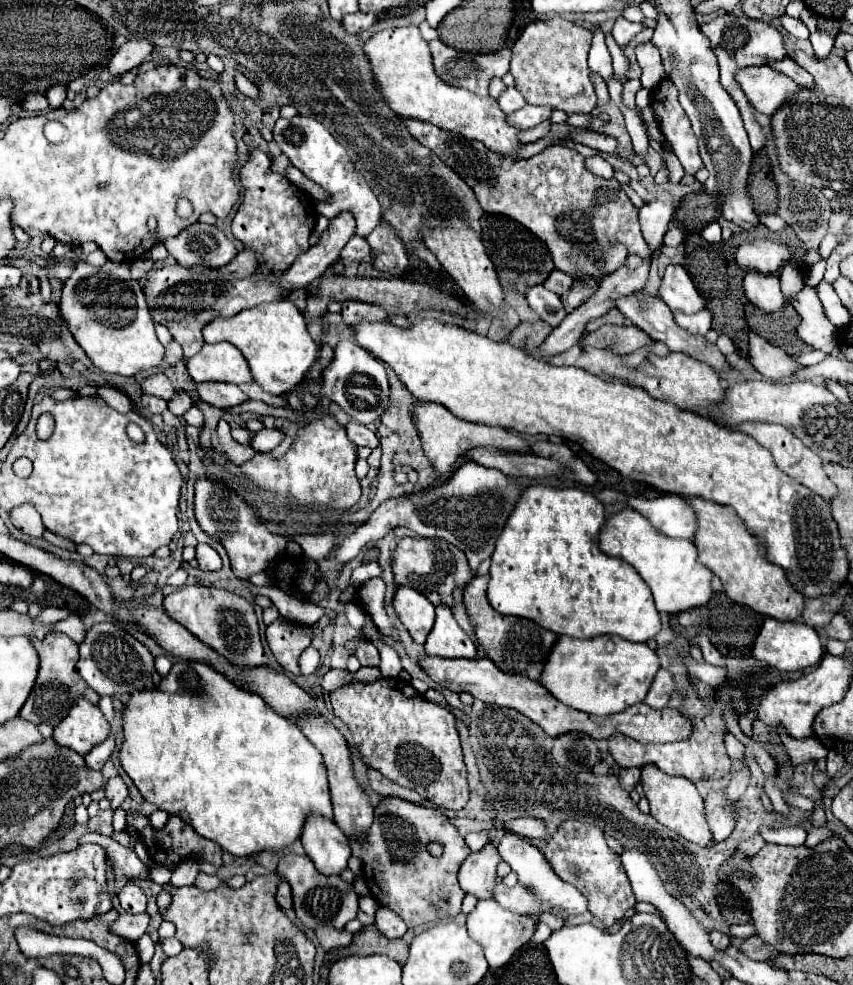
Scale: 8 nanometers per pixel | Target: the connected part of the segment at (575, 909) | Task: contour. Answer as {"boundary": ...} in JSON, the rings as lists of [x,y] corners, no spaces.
{"boundary":[[[507,830],[505,836],[501,838],[497,850],[499,850],[501,860],[507,862],[507,864],[511,866],[511,870],[517,874],[519,884],[525,886],[529,892],[533,892],[535,898],[539,900],[539,908],[541,908],[541,910],[539,910],[537,914],[533,914],[535,918],[539,918],[539,916],[545,914],[545,912],[553,912],[555,908],[561,908],[561,910],[565,910],[567,914],[583,914],[583,912],[587,912],[587,904],[585,904],[583,894],[581,894],[579,890],[575,890],[575,886],[571,886],[571,884],[563,882],[559,876],[555,876],[553,868],[551,868],[549,862],[543,858],[543,854],[541,854],[535,846],[523,842],[515,832]]]}

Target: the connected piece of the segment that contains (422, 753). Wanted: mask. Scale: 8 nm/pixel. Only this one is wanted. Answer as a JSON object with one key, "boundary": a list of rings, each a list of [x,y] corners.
{"boundary":[[[379,678],[371,684],[355,682],[343,686],[329,694],[333,712],[341,718],[353,734],[353,740],[361,752],[361,760],[369,766],[379,770],[385,778],[397,782],[399,786],[417,790],[425,800],[437,804],[439,808],[447,810],[461,810],[469,800],[469,786],[467,786],[467,770],[463,764],[463,752],[459,744],[457,720],[455,716],[419,694],[409,682],[401,678]]]}

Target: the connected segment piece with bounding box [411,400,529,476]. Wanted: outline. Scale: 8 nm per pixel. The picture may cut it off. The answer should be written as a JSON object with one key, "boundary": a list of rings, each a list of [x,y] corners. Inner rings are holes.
{"boundary":[[[417,400],[415,406],[411,408],[411,412],[413,412],[413,424],[417,426],[417,432],[421,438],[423,452],[433,462],[435,470],[441,476],[453,474],[453,470],[463,462],[463,452],[477,448],[477,446],[497,446],[497,448],[505,448],[505,450],[513,450],[513,452],[529,452],[527,442],[519,434],[509,432],[505,428],[497,428],[497,426],[473,424],[467,420],[461,420],[461,418],[449,414],[449,410],[437,402]]]}

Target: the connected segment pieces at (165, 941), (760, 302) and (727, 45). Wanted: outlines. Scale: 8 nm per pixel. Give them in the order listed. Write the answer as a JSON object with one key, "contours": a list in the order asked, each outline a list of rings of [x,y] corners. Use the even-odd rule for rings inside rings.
{"contours":[[[[175,936],[173,938],[159,938],[159,944],[161,944],[165,956],[175,956],[175,954],[179,954],[183,950],[181,942]]],[[[747,272],[743,278],[743,288],[747,298],[765,312],[781,310],[785,300],[779,290],[779,276],[777,274],[761,274],[761,272]]],[[[721,14],[721,16],[717,16],[709,24],[703,24],[701,32],[711,40],[711,46],[715,50],[715,54],[717,54],[717,60],[719,60],[721,86],[735,98],[735,104],[741,110],[741,116],[743,116],[743,122],[745,122],[745,130],[749,132],[751,148],[757,152],[757,150],[763,148],[765,136],[761,132],[761,126],[753,118],[753,106],[749,106],[745,94],[737,86],[735,72],[741,66],[761,66],[761,64],[769,64],[769,60],[785,58],[787,52],[785,52],[785,46],[783,46],[783,36],[781,36],[781,32],[775,26],[771,26],[767,22],[745,18],[745,16],[735,16],[735,14]]]]}

